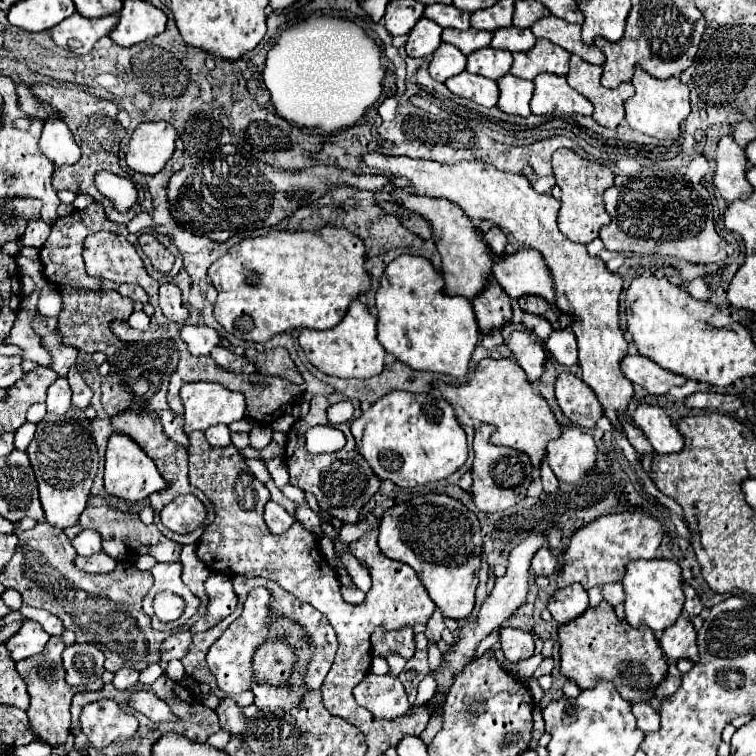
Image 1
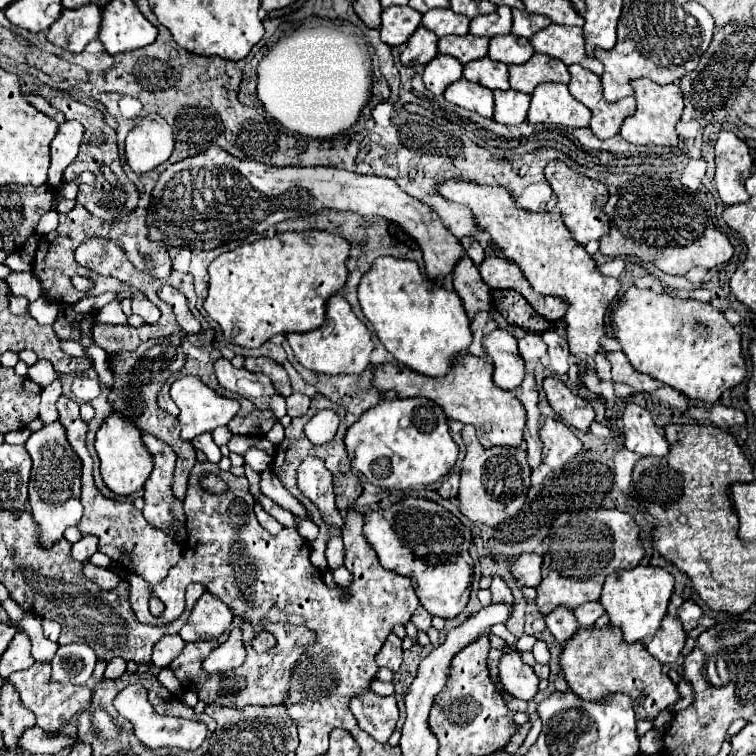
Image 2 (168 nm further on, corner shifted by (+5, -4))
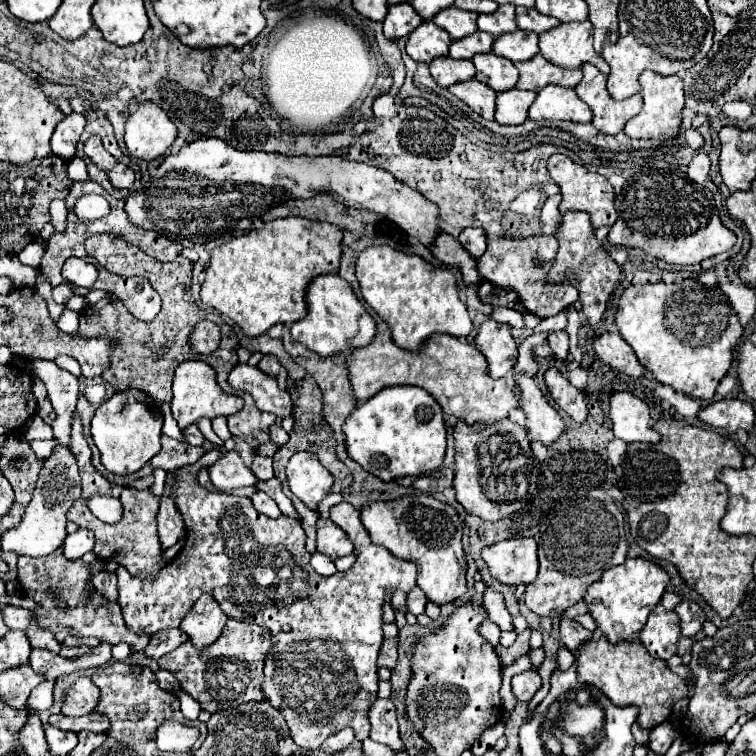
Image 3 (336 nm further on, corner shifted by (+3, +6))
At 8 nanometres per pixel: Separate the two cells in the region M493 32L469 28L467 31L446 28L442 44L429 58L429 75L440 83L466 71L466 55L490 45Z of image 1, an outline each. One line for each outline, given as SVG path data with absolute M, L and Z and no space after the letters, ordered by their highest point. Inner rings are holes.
M446 28L442 31L442 42L459 48L463 54L469 55L479 48L490 45L493 32L469 28L467 31Z
M445 42L439 45L429 61L429 75L440 83L445 83L447 79L466 71L466 54L463 54L459 48L452 44Z

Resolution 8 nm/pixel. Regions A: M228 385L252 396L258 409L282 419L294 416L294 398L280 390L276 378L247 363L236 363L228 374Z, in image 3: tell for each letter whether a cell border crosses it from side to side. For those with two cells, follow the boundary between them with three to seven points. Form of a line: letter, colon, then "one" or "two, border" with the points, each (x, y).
A: one

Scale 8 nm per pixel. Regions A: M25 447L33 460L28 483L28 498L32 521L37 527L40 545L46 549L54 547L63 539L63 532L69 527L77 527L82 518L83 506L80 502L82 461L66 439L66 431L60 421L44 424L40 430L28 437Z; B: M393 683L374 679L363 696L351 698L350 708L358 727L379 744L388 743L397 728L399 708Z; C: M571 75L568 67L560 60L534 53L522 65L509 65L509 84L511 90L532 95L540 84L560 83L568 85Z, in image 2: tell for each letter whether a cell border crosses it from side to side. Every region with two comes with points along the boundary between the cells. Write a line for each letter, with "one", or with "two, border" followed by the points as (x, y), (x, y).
A: one
B: two, border (369, 689), (381, 696), (393, 695)
C: one

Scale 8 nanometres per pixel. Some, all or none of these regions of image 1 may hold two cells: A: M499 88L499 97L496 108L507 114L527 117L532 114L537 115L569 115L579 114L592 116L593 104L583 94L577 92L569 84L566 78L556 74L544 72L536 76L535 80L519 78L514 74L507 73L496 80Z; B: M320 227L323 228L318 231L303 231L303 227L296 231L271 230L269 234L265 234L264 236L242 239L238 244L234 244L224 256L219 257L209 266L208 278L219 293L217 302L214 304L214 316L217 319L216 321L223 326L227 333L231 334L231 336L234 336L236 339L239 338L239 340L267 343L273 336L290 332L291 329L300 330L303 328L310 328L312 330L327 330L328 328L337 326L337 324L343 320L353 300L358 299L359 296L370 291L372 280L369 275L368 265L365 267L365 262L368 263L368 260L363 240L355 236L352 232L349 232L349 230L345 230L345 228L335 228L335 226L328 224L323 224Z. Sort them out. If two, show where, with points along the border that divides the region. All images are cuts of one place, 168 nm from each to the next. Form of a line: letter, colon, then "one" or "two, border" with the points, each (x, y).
A: two, border (532, 80), (533, 91), (529, 100), (531, 112)
B: one

